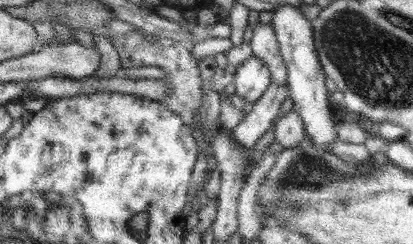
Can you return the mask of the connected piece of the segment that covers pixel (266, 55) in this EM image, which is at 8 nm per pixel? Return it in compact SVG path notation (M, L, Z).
M256 24L249 44L253 55L258 56L268 66L271 84L286 84L286 64L282 59L273 27L270 24Z

